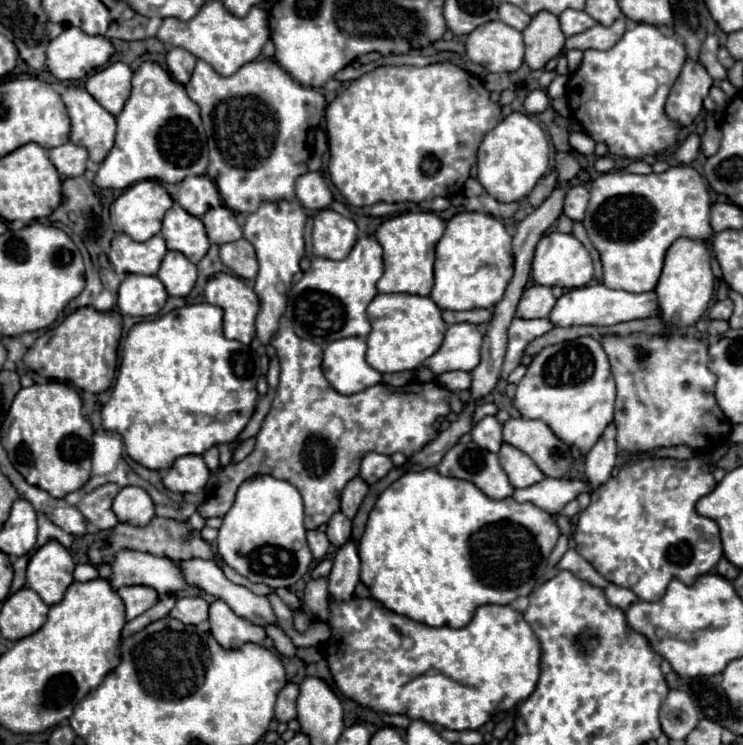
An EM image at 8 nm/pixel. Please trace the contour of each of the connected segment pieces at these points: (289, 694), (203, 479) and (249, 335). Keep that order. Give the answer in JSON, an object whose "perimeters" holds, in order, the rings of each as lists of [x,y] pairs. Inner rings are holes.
{"perimeters":[[[[287,683],[279,695],[277,695],[277,705],[275,705],[275,719],[279,723],[287,723],[291,719],[297,717],[297,709],[295,709],[295,699],[299,695],[299,687],[295,683]]],[[[201,455],[179,457],[171,469],[165,471],[163,483],[169,491],[201,493],[209,481],[209,469]]],[[[217,273],[207,281],[205,299],[223,309],[223,333],[227,339],[249,345],[255,339],[255,315],[259,299],[237,275]]]]}

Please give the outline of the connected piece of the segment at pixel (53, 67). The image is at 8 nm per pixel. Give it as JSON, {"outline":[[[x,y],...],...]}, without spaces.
{"outline":[[[67,27],[47,47],[47,67],[61,81],[85,79],[113,57],[115,47],[107,37],[91,37],[81,29]]]}

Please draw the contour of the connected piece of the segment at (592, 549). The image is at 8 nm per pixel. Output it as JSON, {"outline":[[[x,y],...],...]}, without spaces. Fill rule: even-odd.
{"outline":[[[691,457],[691,459],[685,459],[685,461],[679,461],[679,459],[643,459],[643,461],[637,461],[633,465],[627,465],[627,467],[621,467],[621,471],[611,477],[605,485],[601,485],[597,491],[591,493],[591,503],[589,507],[579,515],[577,519],[577,525],[575,525],[575,533],[573,533],[573,541],[575,541],[575,549],[577,553],[581,553],[581,557],[585,561],[589,561],[609,583],[613,581],[615,585],[619,587],[627,587],[631,589],[639,599],[643,601],[657,601],[659,597],[663,597],[663,593],[667,591],[667,585],[673,581],[673,579],[679,579],[683,581],[685,585],[693,585],[695,579],[699,575],[705,575],[705,573],[711,573],[717,565],[717,561],[723,557],[723,545],[721,545],[721,537],[719,537],[719,527],[713,519],[707,519],[707,517],[701,517],[695,509],[697,501],[705,495],[709,495],[713,489],[715,489],[715,479],[711,475],[711,469],[709,465],[699,459],[699,457]]]}

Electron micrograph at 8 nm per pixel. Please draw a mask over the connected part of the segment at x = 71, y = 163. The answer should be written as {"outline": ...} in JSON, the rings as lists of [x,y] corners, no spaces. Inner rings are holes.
{"outline":[[[65,143],[55,149],[49,149],[49,159],[57,167],[61,175],[67,177],[79,177],[85,173],[85,163],[87,163],[87,149],[75,145],[75,143]]]}

